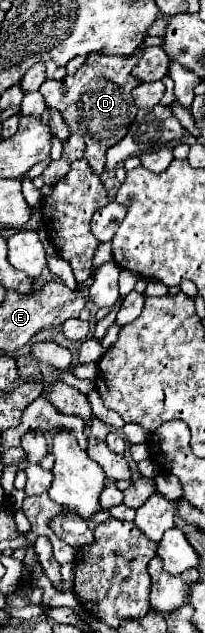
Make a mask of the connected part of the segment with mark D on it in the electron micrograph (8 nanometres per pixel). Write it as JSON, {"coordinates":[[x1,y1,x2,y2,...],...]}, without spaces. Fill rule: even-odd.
{"coordinates":[[140,50,132,56,104,56,94,54,88,56,86,62,74,76,66,76,64,80,46,80,40,88,46,104,62,114,62,120,70,128,70,136,64,142,64,150,60,160,50,162,44,170,44,184,54,186,60,178,66,176,70,164,74,160,86,160,94,174,102,174,106,164,106,148,118,144,122,136,126,136,126,128,130,128,138,108,134,106,132,88,136,88,138,80,130,76,136,60,140,58]]}

